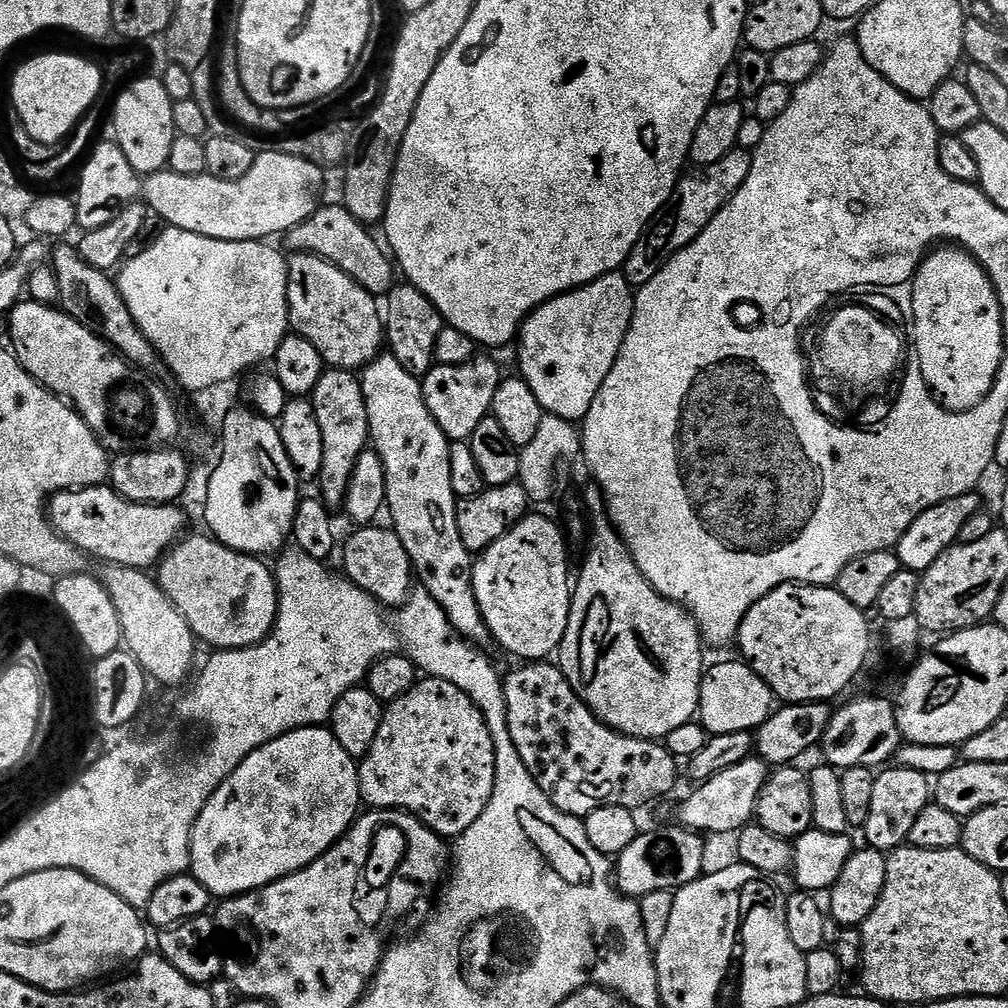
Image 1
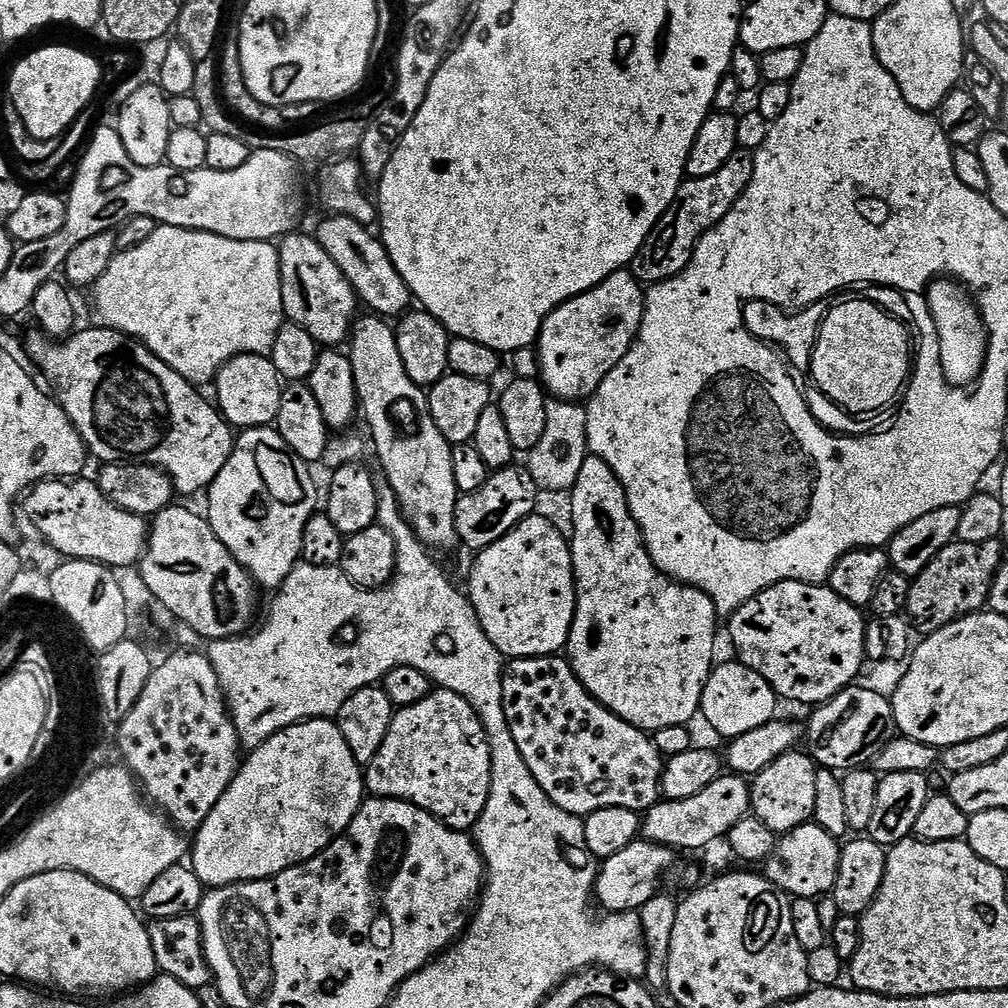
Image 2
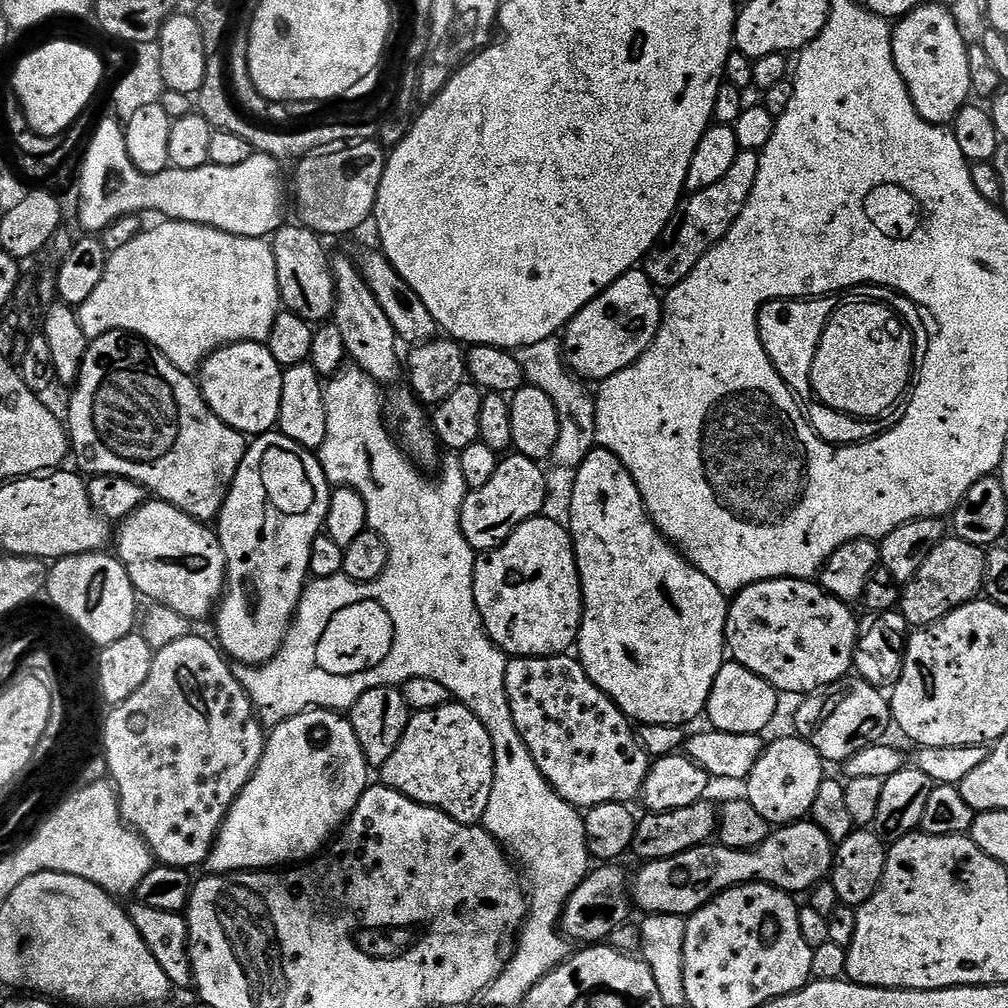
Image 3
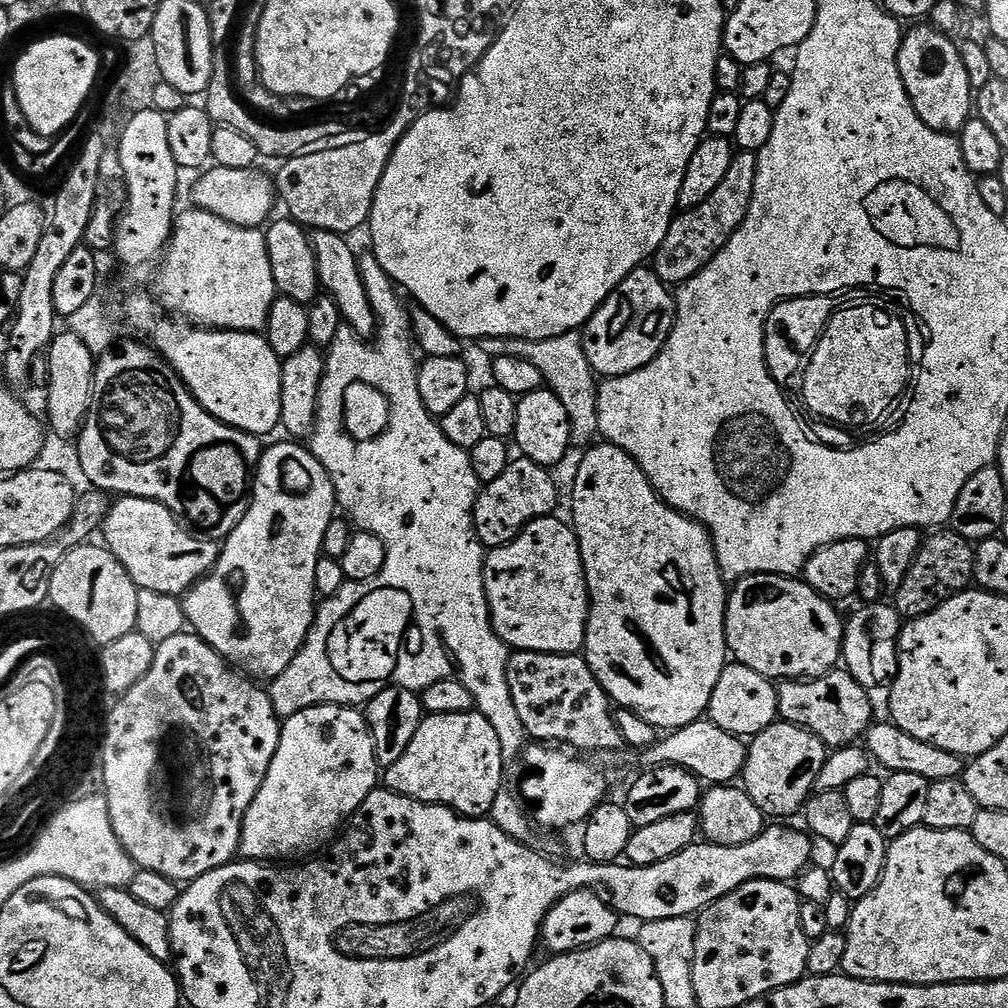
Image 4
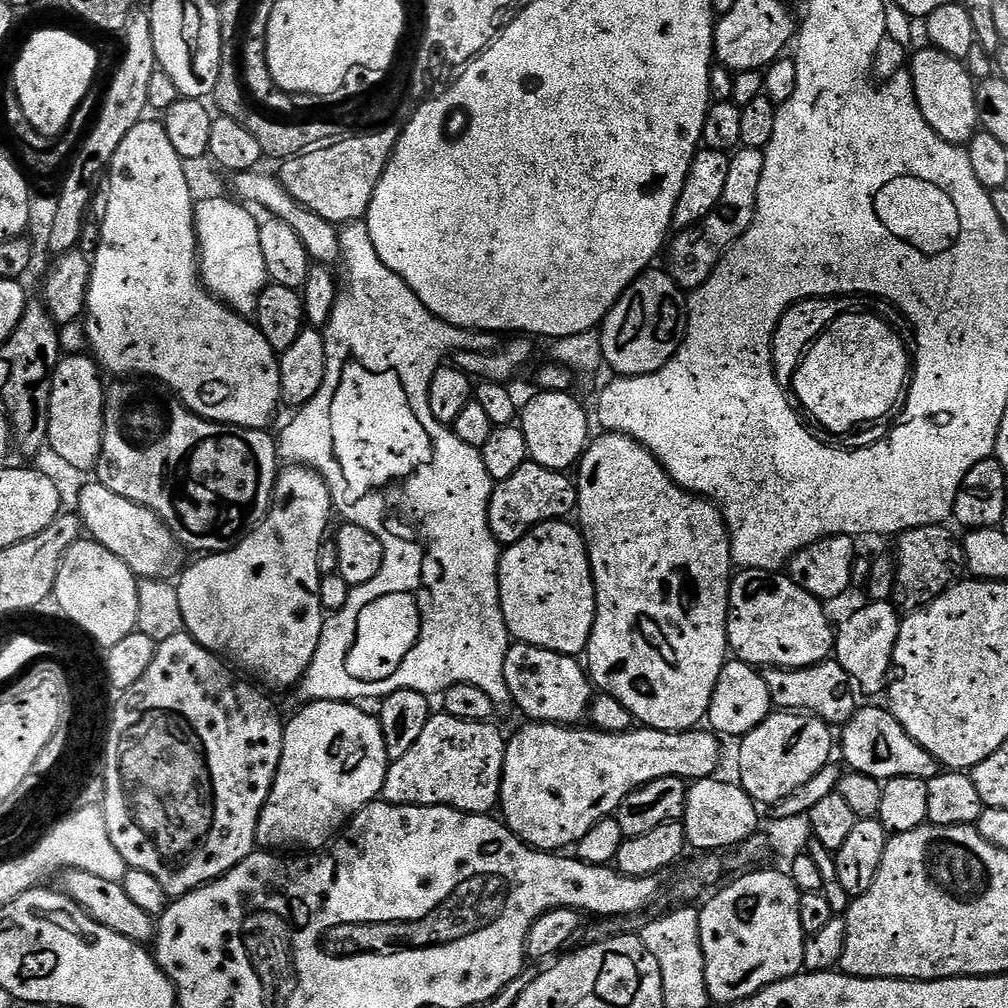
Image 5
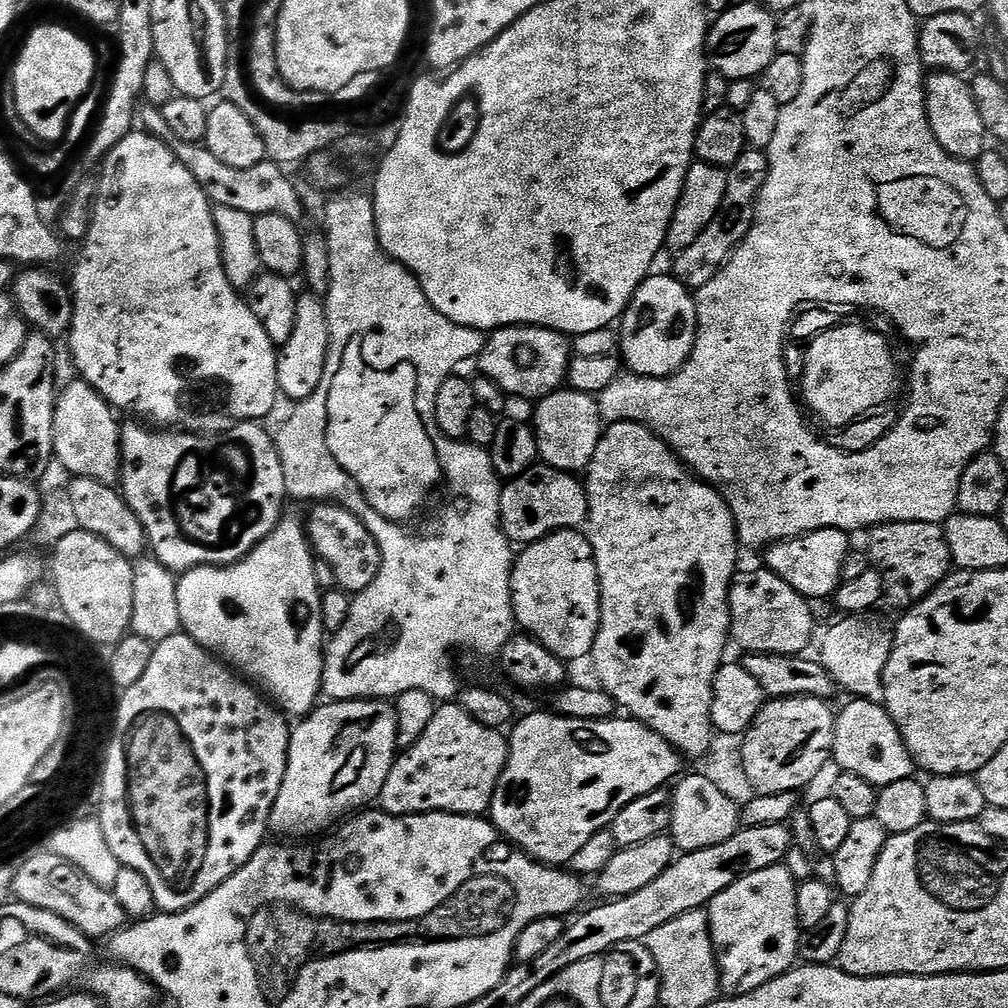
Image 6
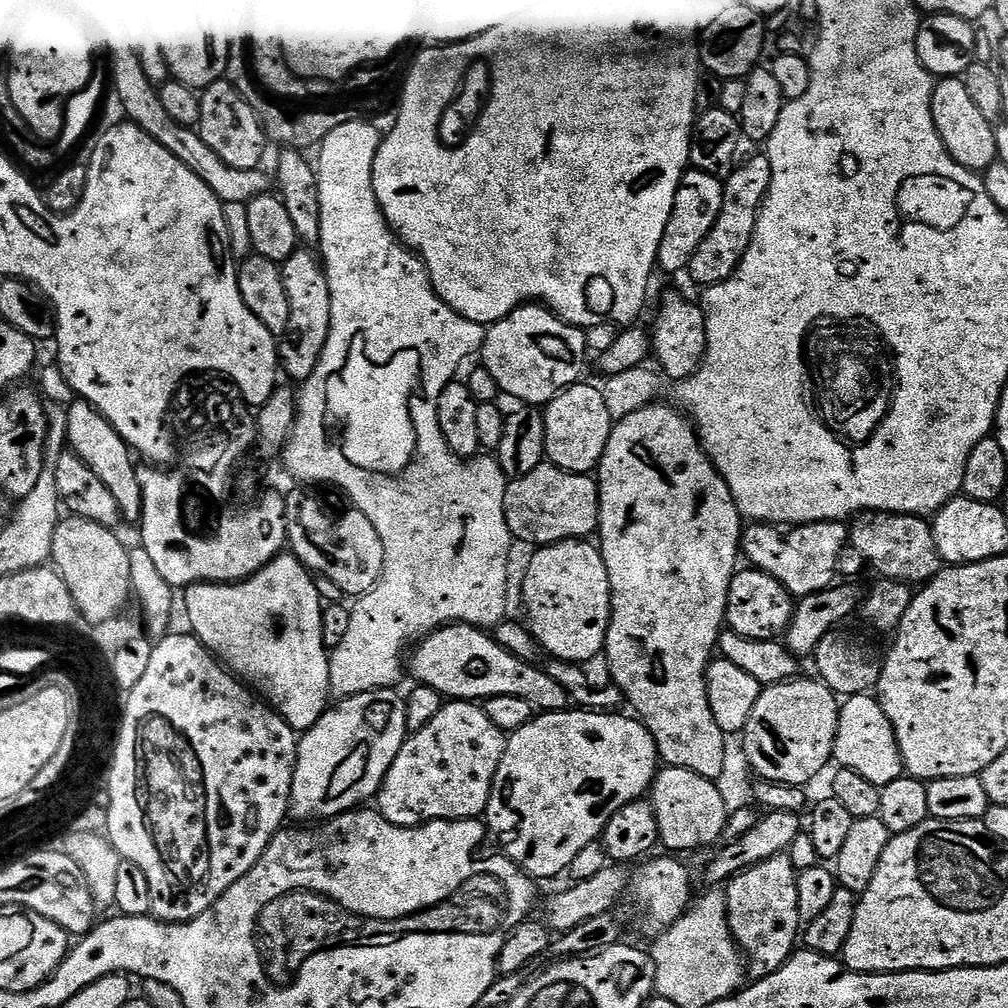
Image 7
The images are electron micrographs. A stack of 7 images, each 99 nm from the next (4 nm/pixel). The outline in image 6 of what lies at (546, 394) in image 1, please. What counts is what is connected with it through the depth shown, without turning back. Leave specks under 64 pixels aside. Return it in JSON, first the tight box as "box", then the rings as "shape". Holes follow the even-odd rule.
{"box":[618,274,696,380],"shape":[[[650,274],[618,321],[618,352],[631,375],[649,380],[672,376],[688,363],[696,345],[696,297],[675,276]]]}

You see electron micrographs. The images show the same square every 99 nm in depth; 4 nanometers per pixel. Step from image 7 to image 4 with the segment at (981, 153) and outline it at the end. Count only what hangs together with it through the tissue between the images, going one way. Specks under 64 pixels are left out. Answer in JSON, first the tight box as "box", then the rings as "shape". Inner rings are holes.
{"box":[898,26,974,134],"shape":[[[912,26],[912,28],[903,33],[900,41],[900,53],[898,54],[898,70],[902,74],[902,82],[906,86],[906,94],[910,94],[910,102],[914,106],[914,110],[918,110],[918,118],[922,118],[922,122],[926,122],[926,126],[930,126],[939,132],[947,132],[949,134],[959,134],[966,126],[966,122],[973,119],[974,116],[974,89],[970,86],[970,78],[966,78],[966,66],[962,66],[962,58],[960,57],[960,49],[957,41],[951,35],[941,32],[933,26],[926,26],[926,28],[916,28],[920,26]]]}

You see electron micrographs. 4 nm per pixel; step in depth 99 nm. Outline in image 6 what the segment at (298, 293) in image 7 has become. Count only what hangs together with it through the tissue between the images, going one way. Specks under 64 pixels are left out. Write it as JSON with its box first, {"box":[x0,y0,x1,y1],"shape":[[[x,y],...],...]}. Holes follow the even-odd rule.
{"box":[276,294,330,402],"shape":[[[311,294],[301,295],[298,299],[298,315],[294,318],[294,331],[289,340],[279,345],[276,353],[278,386],[283,399],[299,402],[310,398],[326,374],[326,358],[330,346],[330,326],[328,325],[328,305],[321,297]]]}

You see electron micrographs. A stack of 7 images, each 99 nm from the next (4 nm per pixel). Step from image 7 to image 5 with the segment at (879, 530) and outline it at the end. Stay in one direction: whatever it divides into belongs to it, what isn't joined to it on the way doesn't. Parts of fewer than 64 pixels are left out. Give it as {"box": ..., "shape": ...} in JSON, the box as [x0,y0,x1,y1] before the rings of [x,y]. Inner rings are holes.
{"box":[890,524,965,614],"shape":[[[931,524],[902,532],[895,544],[896,581],[890,603],[900,614],[917,612],[934,602],[946,589],[957,583],[965,571],[963,543],[957,537],[956,540],[952,537],[948,526]]]}

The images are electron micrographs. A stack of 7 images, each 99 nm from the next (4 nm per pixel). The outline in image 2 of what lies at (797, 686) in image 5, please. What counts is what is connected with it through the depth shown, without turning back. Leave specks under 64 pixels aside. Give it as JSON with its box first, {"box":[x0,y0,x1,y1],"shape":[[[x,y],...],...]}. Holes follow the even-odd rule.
{"box":[806,686,897,774],"shape":[[[849,686],[840,692],[832,700],[819,705],[816,712],[808,720],[808,732],[806,728],[806,740],[808,736],[808,748],[813,760],[820,768],[831,768],[837,774],[851,772],[854,768],[863,768],[875,761],[876,755],[897,735],[896,719],[892,713],[892,701],[887,695],[875,692],[872,688],[856,688]]]}

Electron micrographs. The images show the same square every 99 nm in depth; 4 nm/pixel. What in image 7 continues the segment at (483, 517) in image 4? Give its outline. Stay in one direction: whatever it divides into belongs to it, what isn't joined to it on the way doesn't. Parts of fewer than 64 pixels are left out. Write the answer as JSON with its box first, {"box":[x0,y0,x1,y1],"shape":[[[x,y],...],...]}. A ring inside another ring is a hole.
{"box":[504,462,600,546],"shape":[[[545,462],[522,478],[509,480],[504,509],[513,541],[543,546],[563,540],[582,540],[600,527],[600,486],[591,475],[567,472]]]}

